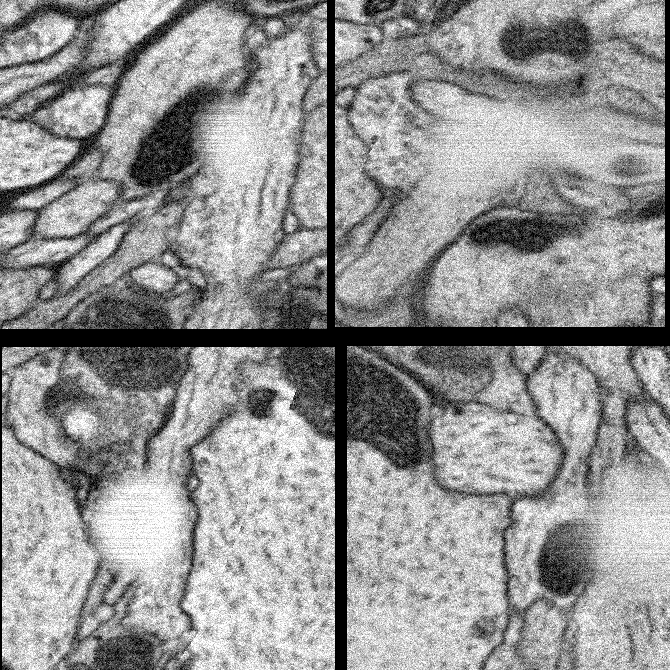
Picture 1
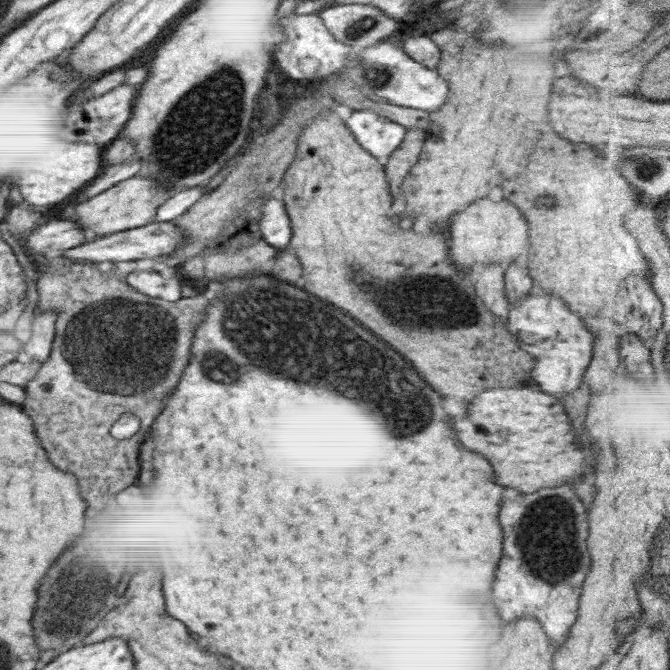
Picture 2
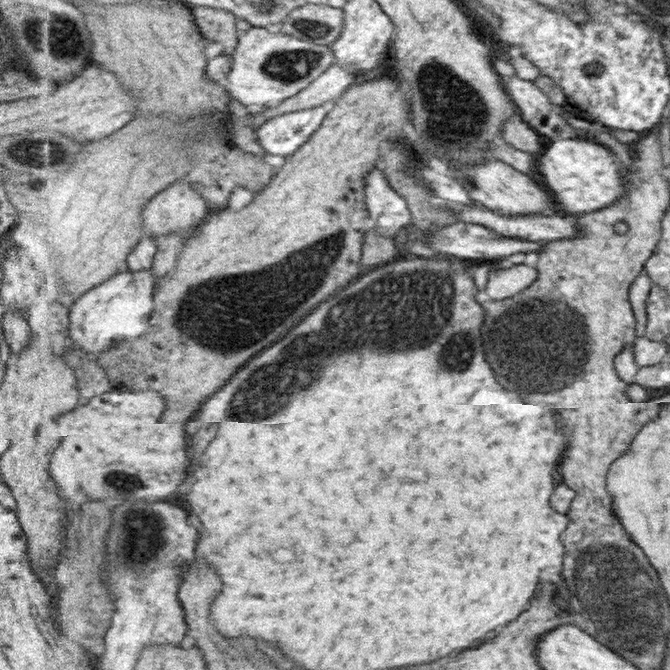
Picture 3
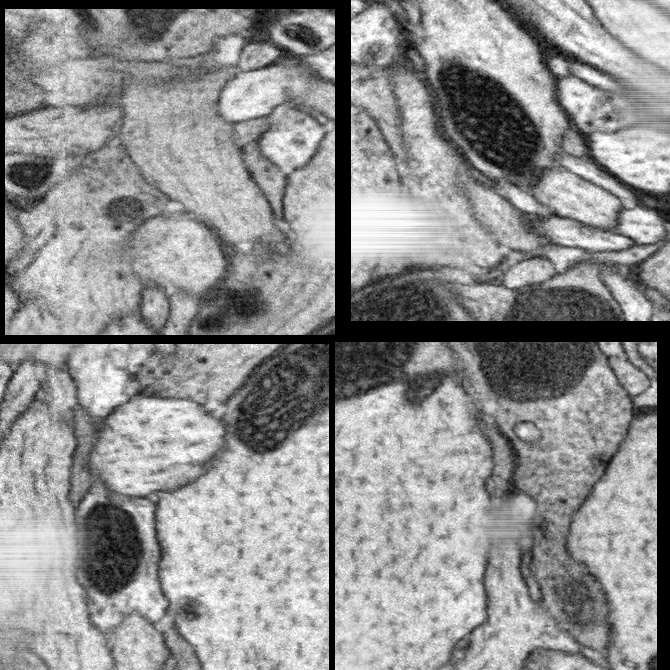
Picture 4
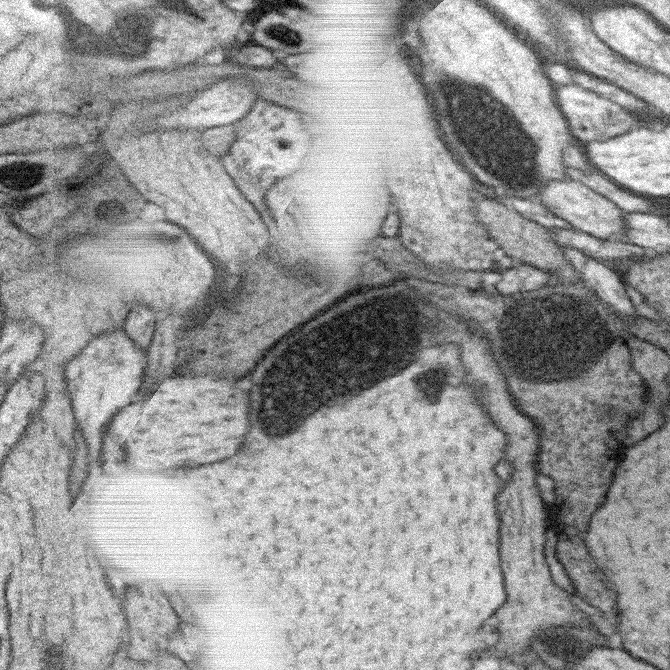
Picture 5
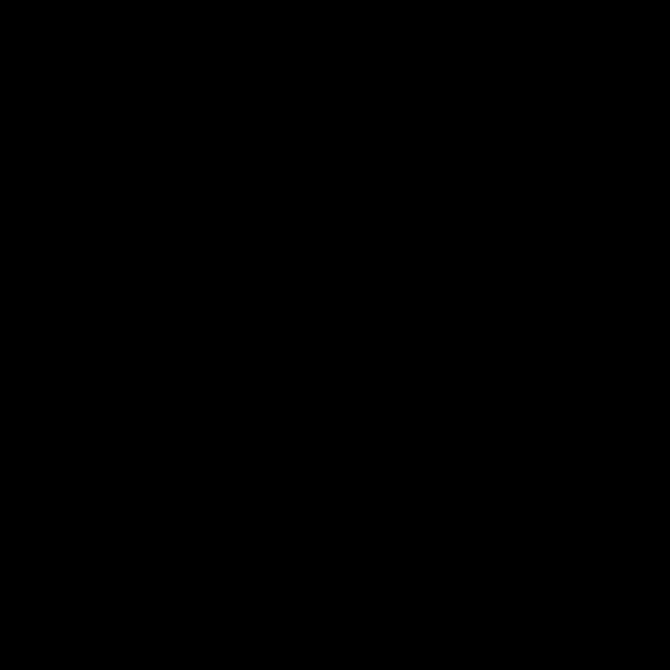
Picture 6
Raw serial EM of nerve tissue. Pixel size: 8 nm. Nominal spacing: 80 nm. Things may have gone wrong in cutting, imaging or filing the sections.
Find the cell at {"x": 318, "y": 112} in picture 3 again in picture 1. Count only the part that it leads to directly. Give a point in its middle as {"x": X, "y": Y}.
{"x": 391, "y": 140}

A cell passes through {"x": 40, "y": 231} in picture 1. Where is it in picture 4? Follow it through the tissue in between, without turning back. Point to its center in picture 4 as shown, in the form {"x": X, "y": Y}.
{"x": 569, "y": 196}

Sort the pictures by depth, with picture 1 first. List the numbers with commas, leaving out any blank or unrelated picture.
1, 5, 4, 2, 3

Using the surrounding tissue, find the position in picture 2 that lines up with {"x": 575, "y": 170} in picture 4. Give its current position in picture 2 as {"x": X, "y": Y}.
{"x": 109, "y": 184}

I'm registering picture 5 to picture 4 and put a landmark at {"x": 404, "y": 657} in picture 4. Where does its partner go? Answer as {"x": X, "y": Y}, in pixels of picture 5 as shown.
{"x": 426, "y": 639}

